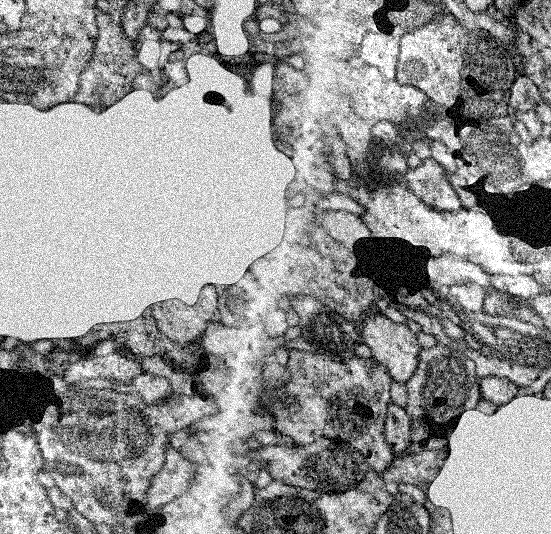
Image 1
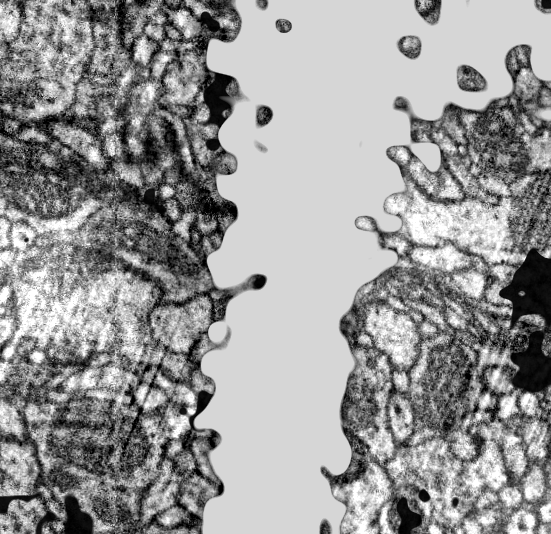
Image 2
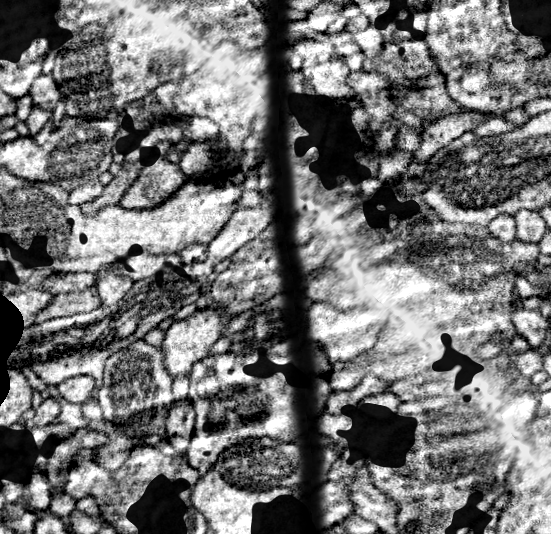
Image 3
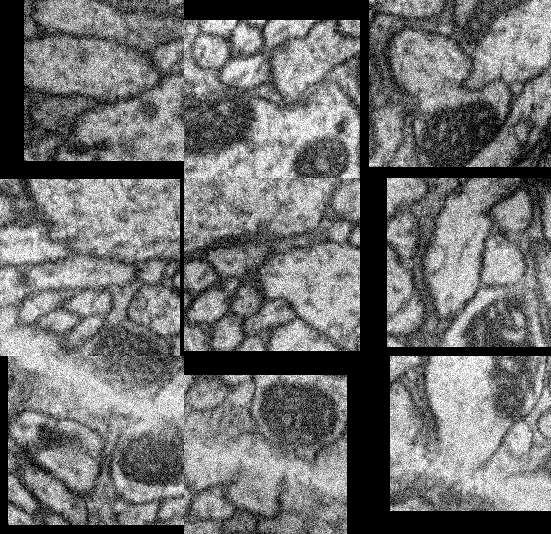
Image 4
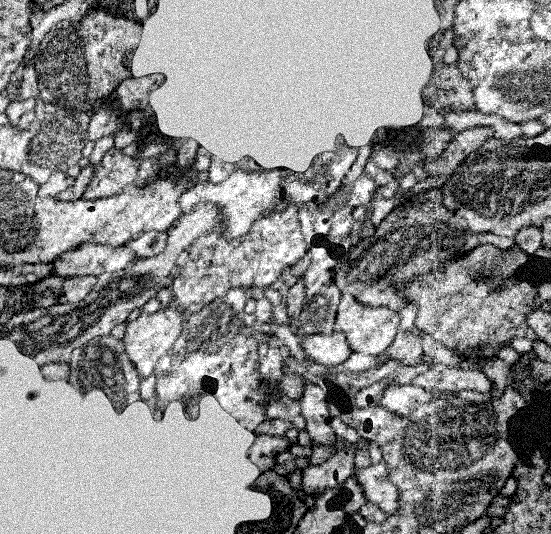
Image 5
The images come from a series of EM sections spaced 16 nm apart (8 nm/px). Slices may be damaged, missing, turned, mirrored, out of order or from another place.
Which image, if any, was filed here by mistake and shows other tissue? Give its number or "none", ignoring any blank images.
4

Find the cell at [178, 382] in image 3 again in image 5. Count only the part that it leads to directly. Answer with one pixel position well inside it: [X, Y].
[148, 386]

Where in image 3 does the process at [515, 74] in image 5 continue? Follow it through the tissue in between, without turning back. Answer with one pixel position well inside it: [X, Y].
[491, 71]

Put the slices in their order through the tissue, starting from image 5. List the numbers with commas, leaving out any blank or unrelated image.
5, 1, 2, 3

